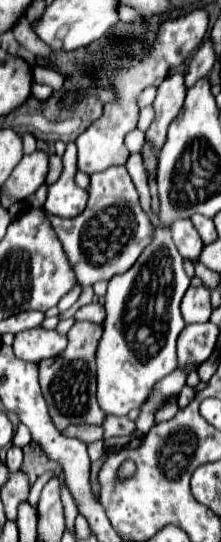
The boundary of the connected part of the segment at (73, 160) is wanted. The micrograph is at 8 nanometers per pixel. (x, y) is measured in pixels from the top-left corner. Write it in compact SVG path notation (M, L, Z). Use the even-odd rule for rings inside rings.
M69 142L63 154L61 178L49 186L49 194L45 200L45 210L49 214L73 218L85 210L89 194L87 190L75 184L75 174L77 174L77 146L75 142Z

